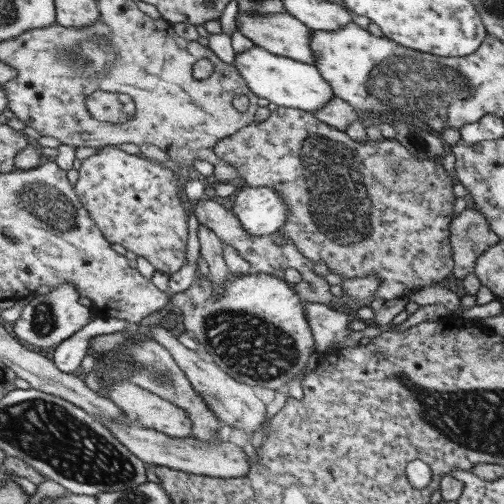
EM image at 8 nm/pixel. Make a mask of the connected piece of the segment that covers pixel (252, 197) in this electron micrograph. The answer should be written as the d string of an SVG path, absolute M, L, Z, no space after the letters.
M245 186L233 198L231 211L252 236L267 236L281 230L289 217L283 199L271 187Z

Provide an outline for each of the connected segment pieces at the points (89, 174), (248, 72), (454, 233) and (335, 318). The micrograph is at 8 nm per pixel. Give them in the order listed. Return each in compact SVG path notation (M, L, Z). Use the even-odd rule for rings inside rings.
M111 144L97 147L97 154L84 158L78 168L74 193L89 218L97 225L101 235L110 244L121 244L125 250L145 258L157 271L166 275L177 272L187 264L185 248L187 240L187 213L183 205L183 192L179 189L177 176L162 168L157 162L140 155L127 154Z
M257 46L234 54L233 67L239 72L241 79L245 79L245 85L254 96L267 99L278 107L311 112L323 108L334 98L328 82L321 77L315 65L291 60L285 56L275 56Z
M475 208L463 209L449 221L449 244L453 258L453 279L463 279L475 268L475 261L487 247L495 245L497 236L490 232L485 216Z
M303 302L303 311L307 317L316 352L341 349L347 342L347 336L351 333L347 314L313 302Z

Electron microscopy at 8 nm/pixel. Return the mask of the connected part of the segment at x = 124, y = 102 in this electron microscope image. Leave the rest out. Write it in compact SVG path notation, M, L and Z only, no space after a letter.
M91 92L84 99L84 106L92 122L123 123L135 113L130 97L121 92Z

